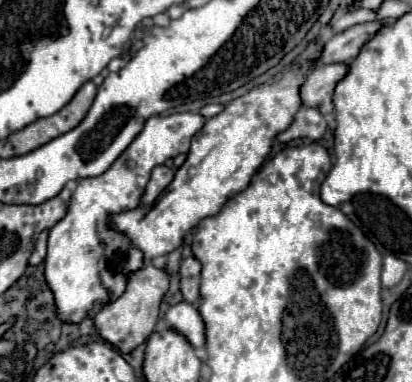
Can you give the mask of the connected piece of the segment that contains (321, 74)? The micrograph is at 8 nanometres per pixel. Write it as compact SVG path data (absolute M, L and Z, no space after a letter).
M349 62L337 64L319 64L311 74L307 74L305 84L301 86L301 100L303 106L315 106L323 114L331 114L333 106L333 92L337 82L341 82L349 72Z

